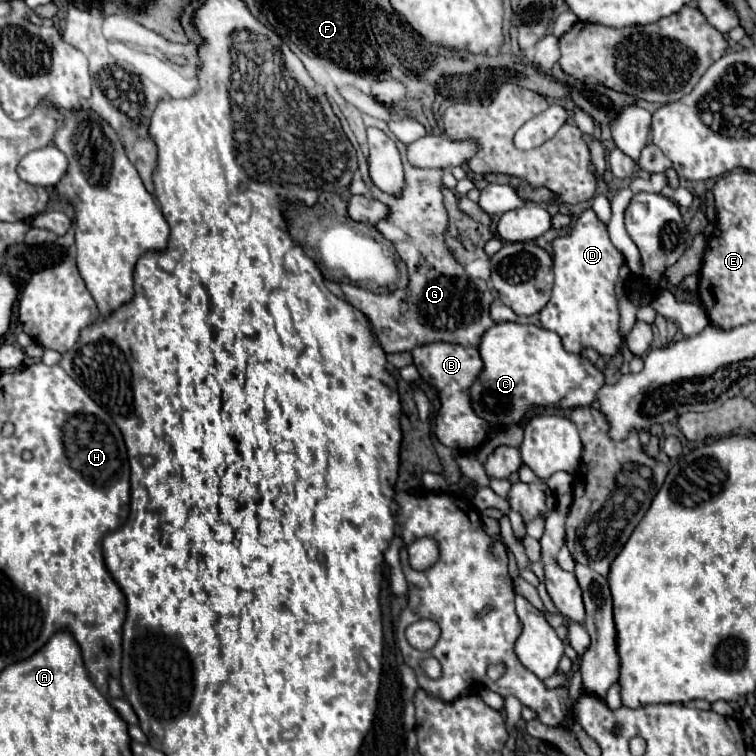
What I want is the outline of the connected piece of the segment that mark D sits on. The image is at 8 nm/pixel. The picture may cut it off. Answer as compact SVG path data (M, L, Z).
M589 207L567 235L553 241L553 293L549 303L541 309L541 325L561 335L563 347L569 353L581 353L583 347L593 347L603 357L615 357L623 347L619 333L619 299L615 285L619 283L619 269L625 263L623 253L611 243L607 225Z

